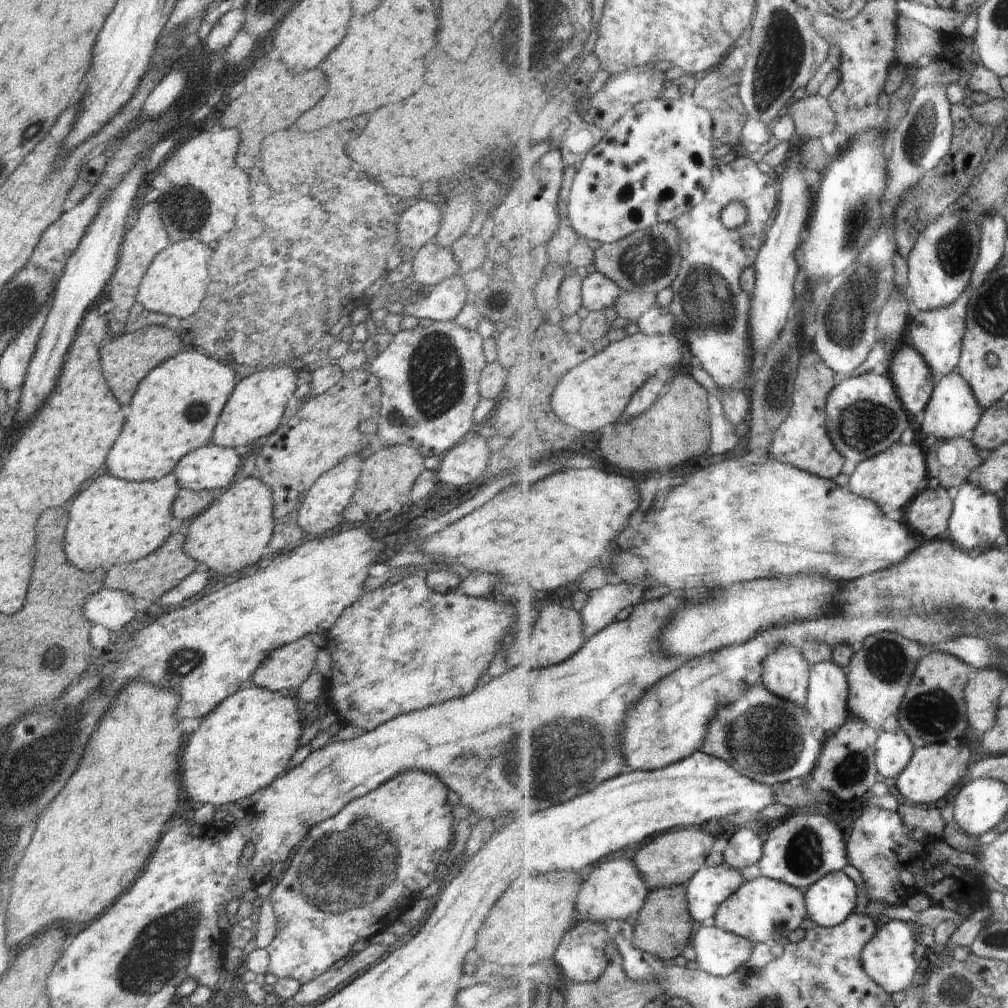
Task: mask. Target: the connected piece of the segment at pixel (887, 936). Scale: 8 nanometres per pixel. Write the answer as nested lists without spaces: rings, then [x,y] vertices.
[[[907,921],[886,923],[879,929],[874,940],[866,946],[863,954],[866,972],[891,995],[906,992],[918,974],[918,962],[914,956],[918,944],[917,932],[911,923]]]

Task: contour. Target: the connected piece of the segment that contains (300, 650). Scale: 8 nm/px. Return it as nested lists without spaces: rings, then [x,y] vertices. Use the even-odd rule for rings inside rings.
[[[302,637],[269,652],[252,676],[255,686],[282,694],[296,690],[308,680],[312,670],[319,669],[316,663],[319,649],[310,637]]]

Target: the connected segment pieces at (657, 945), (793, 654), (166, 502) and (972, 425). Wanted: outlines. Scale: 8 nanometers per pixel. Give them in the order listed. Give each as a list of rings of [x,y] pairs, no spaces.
[[[688,884],[654,890],[644,908],[634,919],[636,928],[636,946],[646,950],[662,960],[682,960],[684,950],[694,939],[694,918],[690,914],[688,902]]]
[[[782,644],[776,654],[772,654],[764,664],[766,682],[770,684],[770,690],[774,690],[774,694],[796,700],[798,704],[802,702],[806,707],[813,667],[803,649],[795,644]]]
[[[173,472],[158,480],[146,482],[119,479],[110,473],[95,478],[88,488],[80,490],[67,505],[69,520],[63,548],[68,562],[82,571],[95,572],[102,568],[106,572],[111,566],[137,561],[152,554],[174,532],[177,523],[171,508],[179,488]]]
[[[959,370],[945,376],[936,385],[934,396],[925,410],[924,432],[928,438],[952,441],[956,438],[966,436],[970,430],[976,430],[985,413],[985,407],[978,400],[972,384],[964,378]]]

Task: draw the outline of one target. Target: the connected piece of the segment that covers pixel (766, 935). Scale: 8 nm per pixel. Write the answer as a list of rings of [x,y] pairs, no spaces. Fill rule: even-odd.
[[[762,875],[746,881],[736,894],[724,902],[715,920],[718,927],[748,938],[754,945],[763,942],[772,946],[798,930],[806,922],[806,918],[809,918],[806,891]]]

